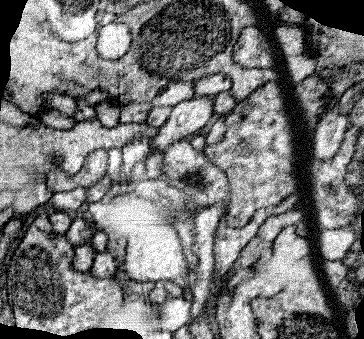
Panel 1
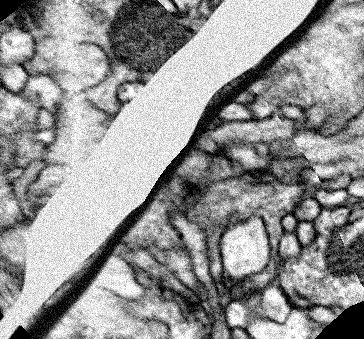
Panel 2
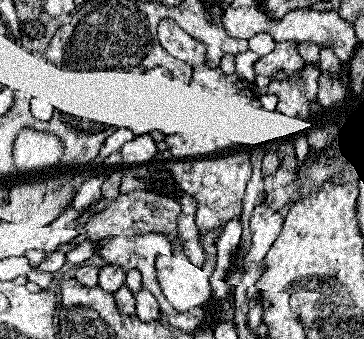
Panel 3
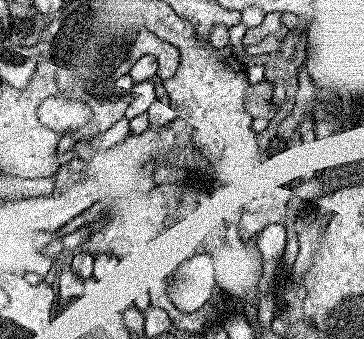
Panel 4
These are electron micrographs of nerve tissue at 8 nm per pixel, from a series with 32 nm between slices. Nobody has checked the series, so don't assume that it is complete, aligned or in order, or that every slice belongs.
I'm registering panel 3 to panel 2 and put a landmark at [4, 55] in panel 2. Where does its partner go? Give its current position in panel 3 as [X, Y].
[255, 23]

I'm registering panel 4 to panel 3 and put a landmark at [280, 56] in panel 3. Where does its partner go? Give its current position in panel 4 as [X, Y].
[270, 27]

